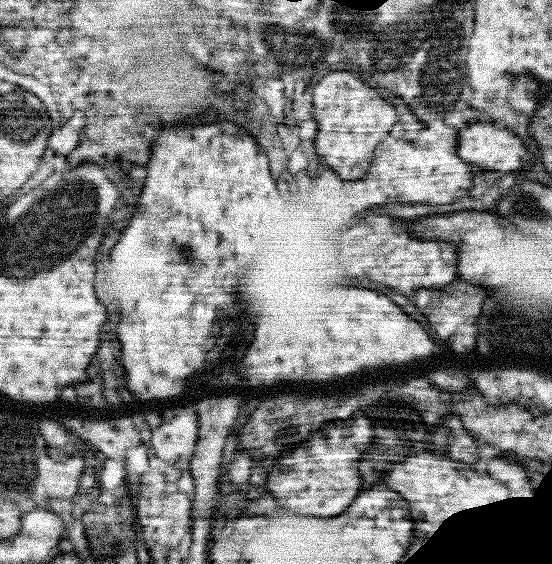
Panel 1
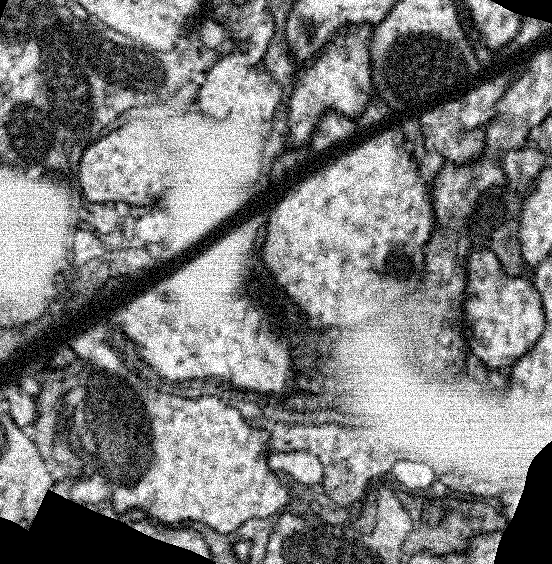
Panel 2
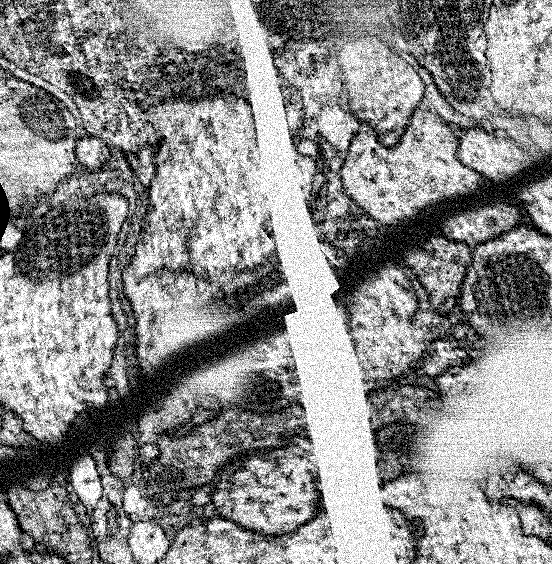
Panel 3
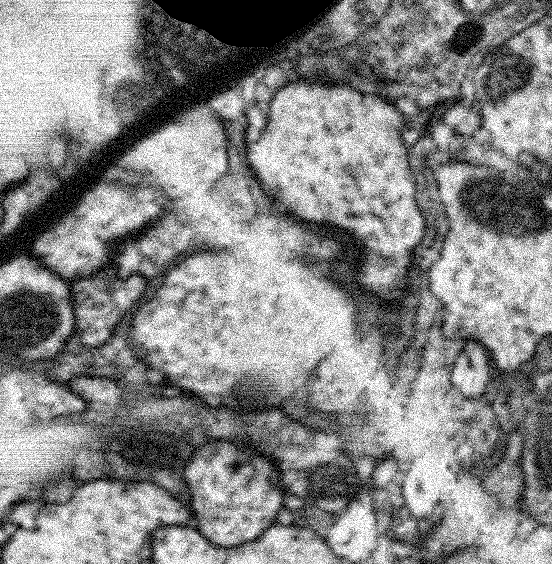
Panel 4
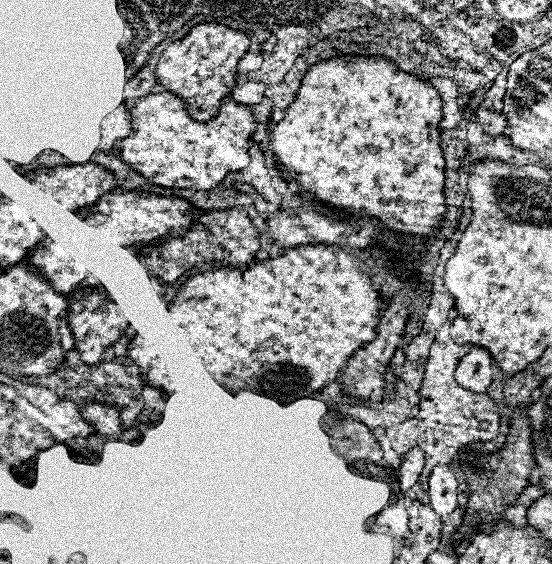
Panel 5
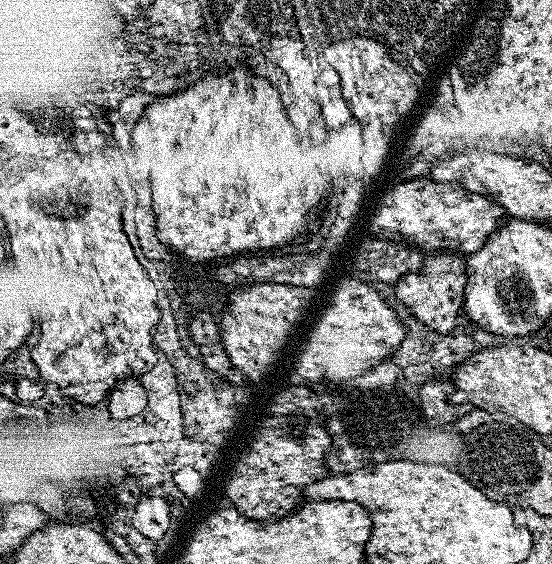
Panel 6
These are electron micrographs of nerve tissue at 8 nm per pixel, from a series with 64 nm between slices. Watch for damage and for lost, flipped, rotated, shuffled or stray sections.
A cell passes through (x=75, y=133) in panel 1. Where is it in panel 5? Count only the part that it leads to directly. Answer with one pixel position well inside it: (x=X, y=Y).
(x=493, y=125)

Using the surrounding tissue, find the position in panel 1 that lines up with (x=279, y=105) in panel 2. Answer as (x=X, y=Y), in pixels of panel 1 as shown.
(x=434, y=203)

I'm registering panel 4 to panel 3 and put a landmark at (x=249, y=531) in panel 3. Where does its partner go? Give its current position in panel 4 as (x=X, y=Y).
(x=247, y=544)

